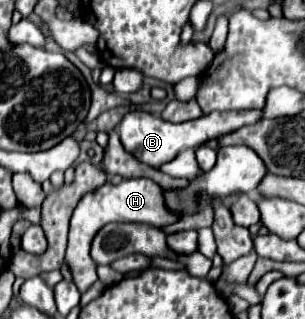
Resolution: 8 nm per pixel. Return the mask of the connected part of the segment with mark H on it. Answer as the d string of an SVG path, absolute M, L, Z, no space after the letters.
M129 179L129 181L121 181L119 185L105 183L97 191L83 195L71 215L69 245L67 245L67 255L65 255L65 263L73 275L73 283L77 285L77 289L81 293L85 293L97 281L97 263L91 259L89 247L91 247L93 237L97 235L97 231L103 225L107 225L107 223L143 223L143 225L153 225L153 227L165 227L165 225L175 223L177 219L179 219L179 215L165 207L163 189L151 179Z

